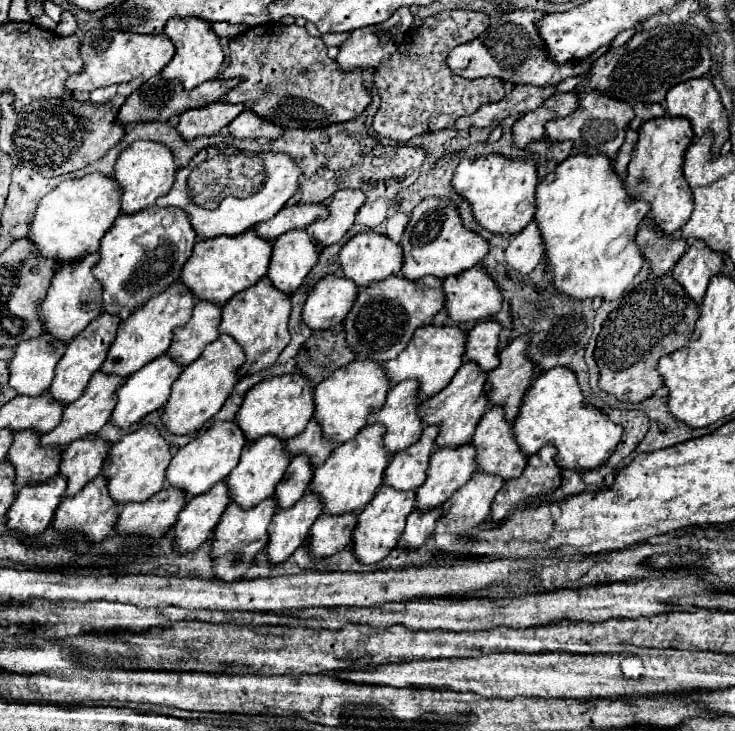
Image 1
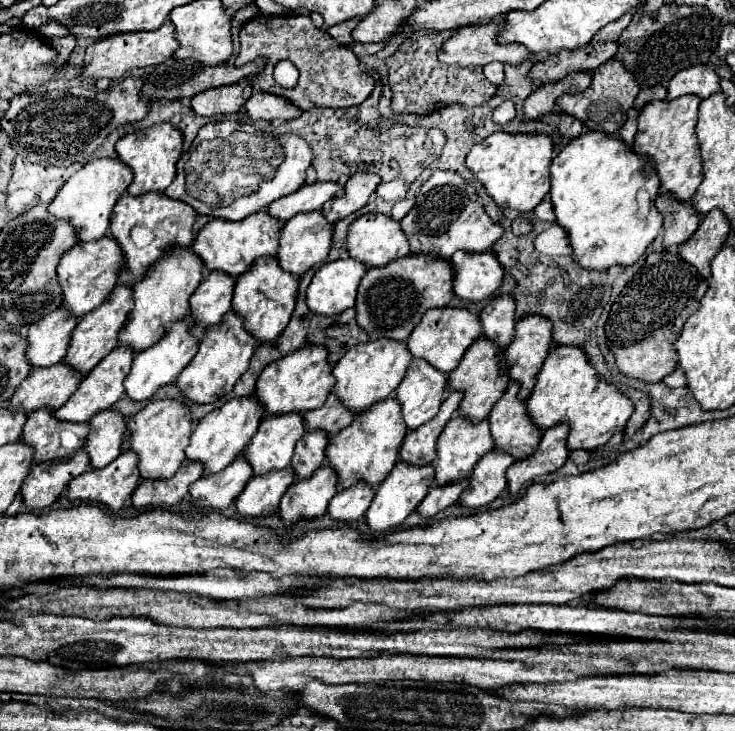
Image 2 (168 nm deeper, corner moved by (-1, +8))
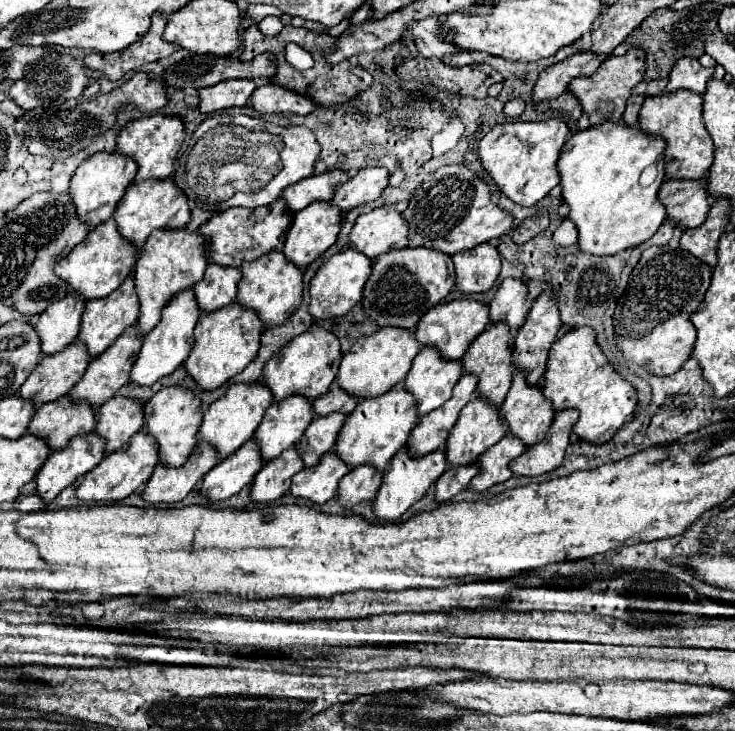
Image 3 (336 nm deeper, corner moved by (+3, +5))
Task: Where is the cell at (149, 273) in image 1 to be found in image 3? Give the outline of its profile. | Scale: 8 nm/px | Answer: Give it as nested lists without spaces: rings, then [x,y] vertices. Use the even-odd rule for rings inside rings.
[[[173,179],[141,181],[129,185],[127,193],[123,195],[113,213],[113,219],[117,223],[117,231],[121,233],[121,237],[129,239],[141,251],[153,229],[183,229],[191,219],[191,209],[187,205],[185,193],[173,183]]]

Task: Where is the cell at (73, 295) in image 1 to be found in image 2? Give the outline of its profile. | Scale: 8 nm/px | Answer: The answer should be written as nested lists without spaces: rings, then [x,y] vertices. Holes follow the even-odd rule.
[[[103,236],[99,240],[93,242],[77,242],[71,250],[67,250],[61,256],[57,274],[59,274],[59,284],[63,288],[63,304],[69,308],[69,312],[73,312],[75,316],[85,316],[87,312],[91,312],[93,308],[97,308],[107,296],[109,292],[115,288],[119,274],[125,268],[125,258],[121,256],[121,248],[119,244],[109,238]]]

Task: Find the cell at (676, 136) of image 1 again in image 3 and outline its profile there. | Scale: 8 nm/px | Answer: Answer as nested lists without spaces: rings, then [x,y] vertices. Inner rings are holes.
[[[673,91],[661,97],[645,97],[643,107],[639,111],[639,127],[647,135],[655,135],[665,141],[665,175],[667,179],[691,179],[697,181],[707,175],[713,163],[713,141],[705,129],[701,117],[703,97],[693,91]]]

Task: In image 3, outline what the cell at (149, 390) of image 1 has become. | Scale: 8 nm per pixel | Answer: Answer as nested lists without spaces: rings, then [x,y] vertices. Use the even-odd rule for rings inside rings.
[[[193,289],[183,291],[181,295],[175,295],[175,299],[171,299],[169,305],[165,305],[163,317],[157,323],[157,327],[143,337],[143,347],[131,369],[131,383],[153,385],[159,379],[171,375],[177,367],[181,367],[189,357],[189,351],[193,349],[193,343],[195,343],[193,329],[197,325],[197,319],[199,319],[199,307],[193,299]]]

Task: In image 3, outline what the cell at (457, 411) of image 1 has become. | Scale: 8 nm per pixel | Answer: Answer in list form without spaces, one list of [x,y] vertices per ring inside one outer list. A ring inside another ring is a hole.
[[[497,323],[497,325],[487,325],[487,329],[471,343],[471,347],[467,349],[465,357],[461,359],[463,363],[463,371],[477,375],[477,393],[481,399],[485,399],[489,405],[499,407],[511,387],[511,379],[513,379],[513,361],[511,361],[511,341],[513,341],[513,333],[509,331],[509,327],[505,323]]]

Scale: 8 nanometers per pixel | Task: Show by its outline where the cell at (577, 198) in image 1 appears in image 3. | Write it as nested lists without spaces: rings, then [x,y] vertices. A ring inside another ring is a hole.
[[[603,123],[589,127],[585,131],[573,133],[561,147],[557,161],[557,171],[563,187],[563,203],[569,207],[567,219],[571,219],[579,231],[579,249],[593,255],[617,255],[623,249],[633,249],[655,235],[655,231],[665,221],[665,207],[657,199],[659,185],[663,183],[663,171],[659,171],[655,183],[649,189],[640,185],[643,171],[663,159],[665,143],[653,135],[643,133],[637,127],[627,127],[623,123]]]

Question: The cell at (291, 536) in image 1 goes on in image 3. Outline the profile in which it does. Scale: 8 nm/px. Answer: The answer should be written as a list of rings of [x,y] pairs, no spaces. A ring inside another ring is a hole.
[[[325,453],[315,467],[305,467],[293,477],[289,493],[293,497],[311,499],[317,505],[327,503],[337,493],[339,479],[349,471],[349,467],[333,453]]]

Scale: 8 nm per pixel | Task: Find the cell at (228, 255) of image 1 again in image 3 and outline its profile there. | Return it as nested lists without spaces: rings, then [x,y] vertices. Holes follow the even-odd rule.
[[[277,199],[269,207],[259,207],[253,211],[235,207],[235,209],[217,213],[199,227],[199,235],[207,239],[207,261],[209,263],[217,263],[223,267],[241,267],[243,261],[257,259],[273,251],[277,245],[281,247],[289,225],[291,225],[289,211],[283,199]]]

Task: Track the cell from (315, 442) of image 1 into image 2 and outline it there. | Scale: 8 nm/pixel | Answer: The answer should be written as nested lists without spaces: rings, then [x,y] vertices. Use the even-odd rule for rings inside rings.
[[[329,394],[321,408],[305,412],[303,418],[307,430],[327,430],[331,436],[335,436],[339,430],[349,426],[355,416],[341,404],[341,400],[337,400],[335,394]]]

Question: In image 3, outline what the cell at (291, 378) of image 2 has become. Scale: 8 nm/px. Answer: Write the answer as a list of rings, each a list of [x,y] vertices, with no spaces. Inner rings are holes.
[[[313,327],[305,331],[305,335],[293,339],[273,359],[269,359],[269,363],[265,363],[263,381],[273,393],[275,401],[287,399],[291,395],[303,395],[305,399],[313,401],[329,391],[331,383],[337,377],[339,361],[341,361],[339,339],[321,327]]]

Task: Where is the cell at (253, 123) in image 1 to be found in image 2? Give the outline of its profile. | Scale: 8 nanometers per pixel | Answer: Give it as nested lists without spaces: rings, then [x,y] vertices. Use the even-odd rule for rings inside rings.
[[[253,92],[251,100],[245,104],[245,112],[251,120],[293,120],[303,114],[303,110],[287,98],[269,92]]]

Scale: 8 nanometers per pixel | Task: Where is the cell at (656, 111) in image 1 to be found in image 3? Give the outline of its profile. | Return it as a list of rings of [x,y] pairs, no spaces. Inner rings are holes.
[[[659,79],[659,81],[641,81],[633,93],[635,95],[643,95],[643,97],[657,97],[657,95],[663,95],[665,93],[665,85],[667,85],[667,79]]]

